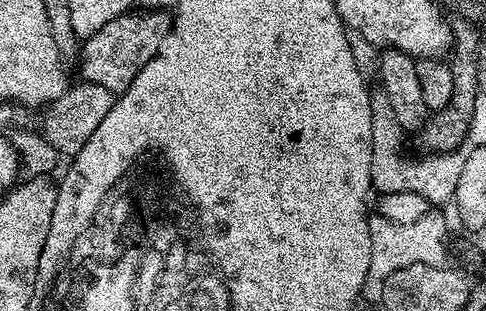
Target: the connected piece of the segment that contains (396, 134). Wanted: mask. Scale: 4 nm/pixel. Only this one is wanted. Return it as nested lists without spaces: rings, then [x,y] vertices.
[[[378,88],[370,95],[370,107],[372,108],[372,172],[370,184],[375,191],[382,194],[415,194],[418,198],[427,198],[434,206],[442,206],[453,203],[456,192],[456,180],[460,180],[460,168],[463,155],[458,152],[426,152],[423,158],[409,158],[402,154],[402,137],[404,131],[400,124],[396,124],[396,116],[392,112],[392,104],[388,104],[388,96]]]

